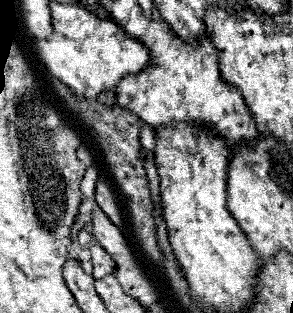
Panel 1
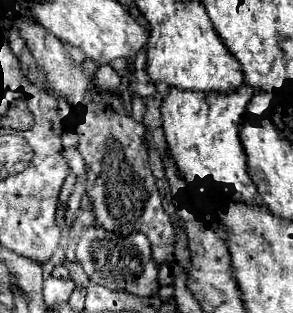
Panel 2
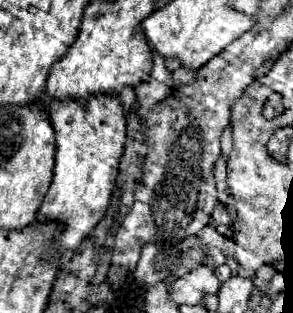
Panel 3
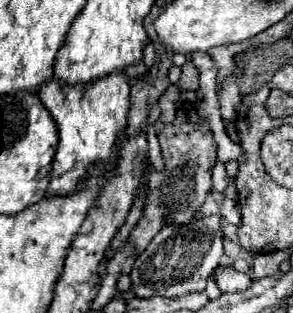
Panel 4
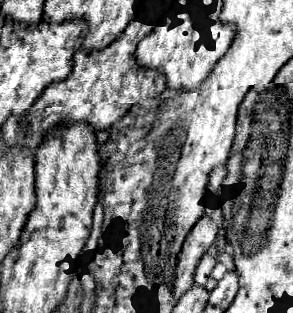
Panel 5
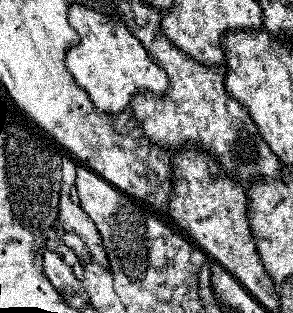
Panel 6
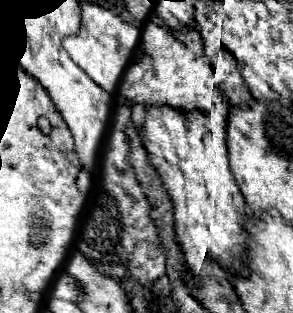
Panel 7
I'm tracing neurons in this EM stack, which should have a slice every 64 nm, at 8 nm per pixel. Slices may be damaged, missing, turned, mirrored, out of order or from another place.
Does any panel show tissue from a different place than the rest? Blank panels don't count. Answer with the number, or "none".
none

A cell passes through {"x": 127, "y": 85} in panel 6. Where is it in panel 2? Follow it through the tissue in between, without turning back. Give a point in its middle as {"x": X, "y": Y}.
{"x": 81, "y": 15}

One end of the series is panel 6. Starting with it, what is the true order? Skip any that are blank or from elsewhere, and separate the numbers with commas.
6, 5, 1, 7, 3, 2, 4

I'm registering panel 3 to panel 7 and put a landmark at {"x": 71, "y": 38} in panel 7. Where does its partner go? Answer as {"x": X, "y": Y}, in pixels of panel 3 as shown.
{"x": 234, "y": 20}

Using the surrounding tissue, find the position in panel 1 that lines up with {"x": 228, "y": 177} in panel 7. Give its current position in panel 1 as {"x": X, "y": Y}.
{"x": 225, "y": 208}

